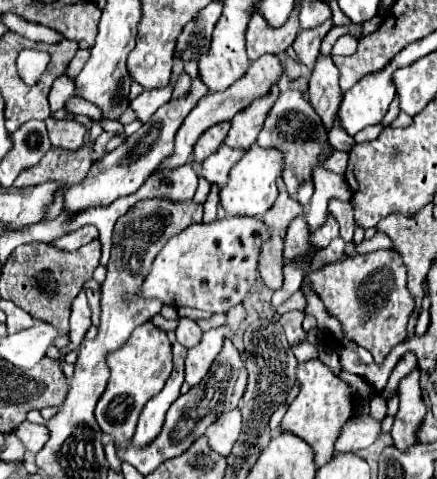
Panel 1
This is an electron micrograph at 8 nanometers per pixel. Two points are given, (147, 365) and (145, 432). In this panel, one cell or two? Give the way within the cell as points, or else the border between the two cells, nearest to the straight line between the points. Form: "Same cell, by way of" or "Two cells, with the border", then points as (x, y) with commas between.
Two cells, with the border (129, 443), (134, 435), (135, 427), (144, 406), (162, 391), (168, 376), (172, 373), (171, 343)

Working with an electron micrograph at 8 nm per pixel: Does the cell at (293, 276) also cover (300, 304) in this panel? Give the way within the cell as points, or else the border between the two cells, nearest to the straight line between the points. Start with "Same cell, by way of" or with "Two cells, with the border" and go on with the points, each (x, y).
Two cells, with the border (275, 311), (296, 290), (303, 288)

